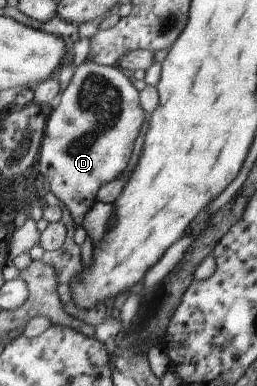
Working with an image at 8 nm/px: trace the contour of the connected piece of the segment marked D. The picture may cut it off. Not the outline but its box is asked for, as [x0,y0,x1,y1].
[36,59,147,225]

